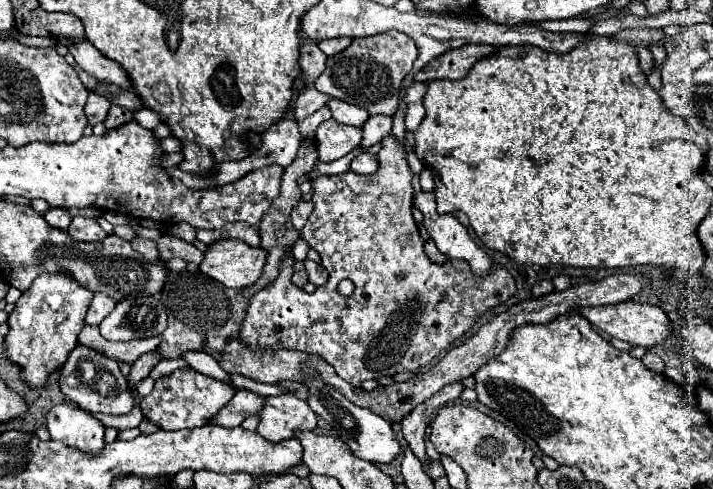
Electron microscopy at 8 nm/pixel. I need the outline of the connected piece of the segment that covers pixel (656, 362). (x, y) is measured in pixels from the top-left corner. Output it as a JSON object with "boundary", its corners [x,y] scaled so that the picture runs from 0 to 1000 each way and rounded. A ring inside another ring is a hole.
{"boundary":[[[907,718],[899,738],[902,738],[902,746],[905,746],[907,755],[913,755],[913,759],[919,759],[919,763],[930,763],[930,755],[933,755],[930,734],[927,734],[924,726],[919,726],[919,722],[910,722],[910,718]]]}

